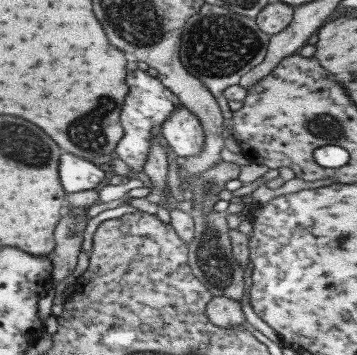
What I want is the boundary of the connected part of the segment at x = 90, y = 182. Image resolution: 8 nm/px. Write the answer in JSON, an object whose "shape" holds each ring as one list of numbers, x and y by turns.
{"shape":[[63,152,59,156,57,172,62,189,71,193,95,188,105,176,95,162,79,158,68,152]]}

